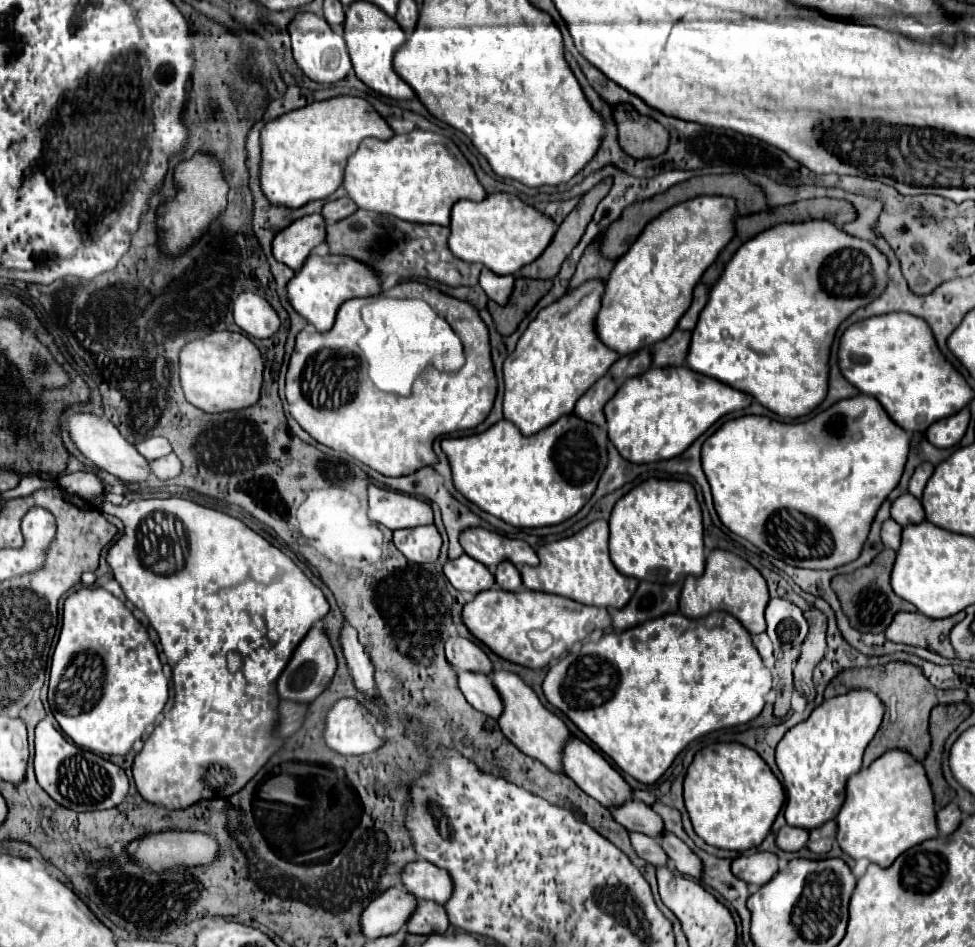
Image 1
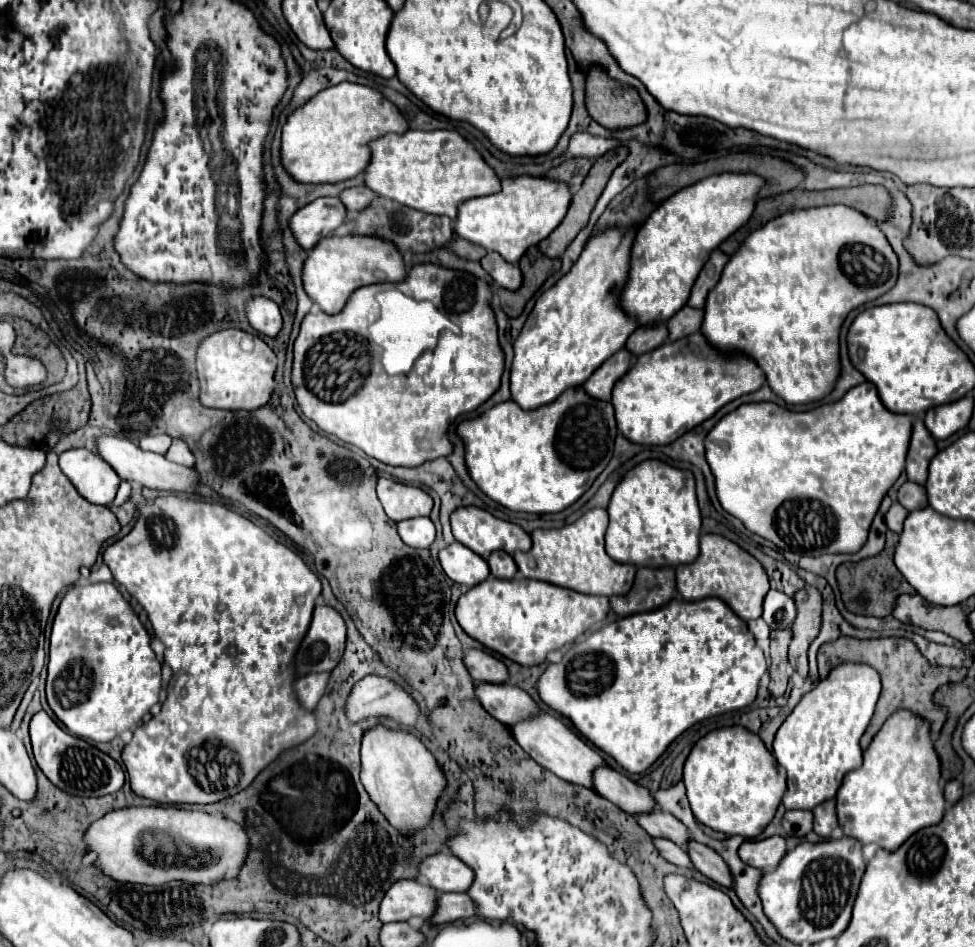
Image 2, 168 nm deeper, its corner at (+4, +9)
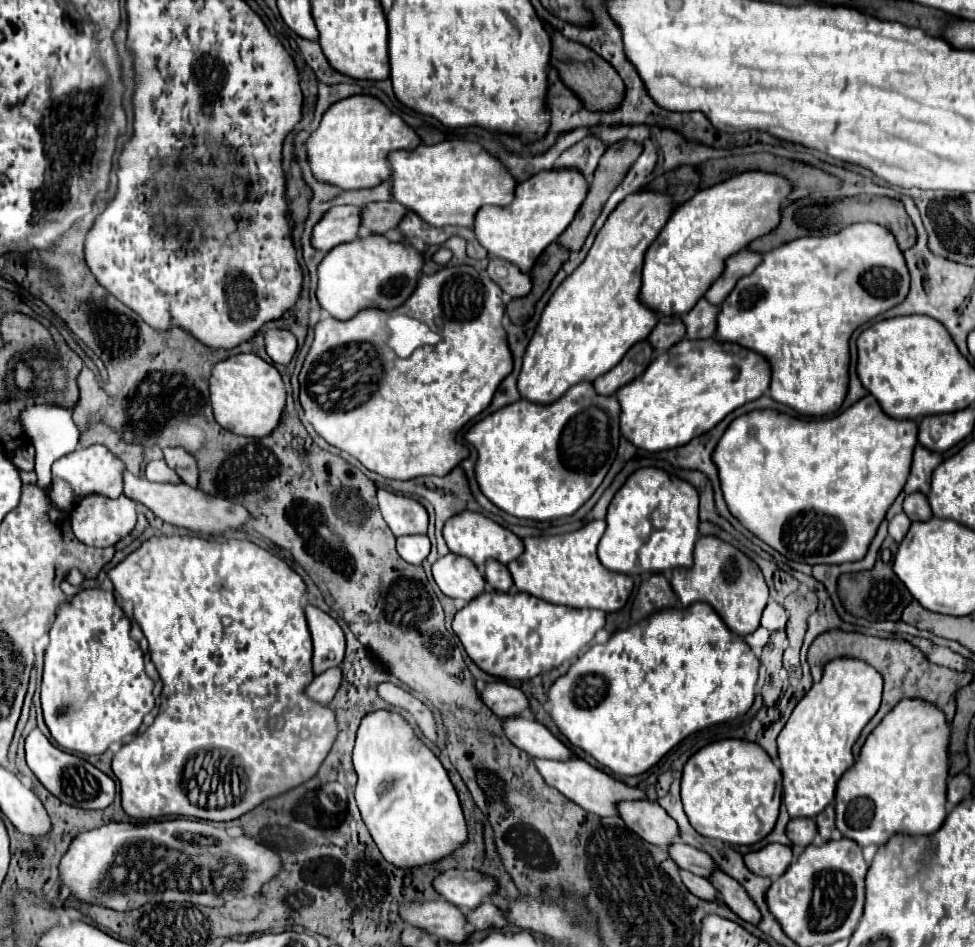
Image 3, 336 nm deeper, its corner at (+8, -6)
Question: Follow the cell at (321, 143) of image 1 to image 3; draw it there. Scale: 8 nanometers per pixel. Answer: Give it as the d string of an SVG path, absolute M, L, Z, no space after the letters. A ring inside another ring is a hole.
M351 95L325 111L319 129L307 139L307 153L311 171L319 181L343 189L365 189L391 179L391 165L387 163L391 149L415 149L419 143L415 129L389 111L381 99Z

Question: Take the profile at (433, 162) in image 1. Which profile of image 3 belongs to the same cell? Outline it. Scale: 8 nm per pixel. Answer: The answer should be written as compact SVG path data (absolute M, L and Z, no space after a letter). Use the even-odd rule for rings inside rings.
M455 139L437 145L419 145L411 151L393 151L389 153L389 161L393 165L395 201L435 227L471 227L475 213L483 205L509 205L517 187L509 169L475 141Z

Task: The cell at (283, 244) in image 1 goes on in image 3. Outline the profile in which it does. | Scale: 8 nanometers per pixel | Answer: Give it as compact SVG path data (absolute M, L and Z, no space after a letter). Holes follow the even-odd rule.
M355 205L331 207L313 229L313 247L327 253L341 243L357 239L359 227L361 209L357 209Z

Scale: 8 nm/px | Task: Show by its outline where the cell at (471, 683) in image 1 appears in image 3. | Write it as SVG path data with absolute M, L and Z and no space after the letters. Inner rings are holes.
M511 717L503 721L505 735L519 749L539 759L571 759L573 751L563 745L545 725L529 717Z

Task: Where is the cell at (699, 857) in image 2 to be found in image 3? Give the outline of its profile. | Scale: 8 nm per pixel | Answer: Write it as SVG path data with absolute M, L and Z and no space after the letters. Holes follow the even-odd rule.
M717 871L709 877L709 881L719 891L719 899L723 899L735 915L739 915L741 919L745 919L753 925L759 923L759 909L755 907L755 903L751 903L747 891L743 891L743 887L735 879L725 875L723 871Z

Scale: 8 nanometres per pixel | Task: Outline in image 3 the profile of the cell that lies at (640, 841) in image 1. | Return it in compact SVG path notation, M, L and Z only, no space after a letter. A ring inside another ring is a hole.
M681 871L681 879L685 883L685 887L697 895L699 899L707 899L707 901L715 901L717 899L717 889L711 885L709 879L703 879L703 877L697 877L689 871Z

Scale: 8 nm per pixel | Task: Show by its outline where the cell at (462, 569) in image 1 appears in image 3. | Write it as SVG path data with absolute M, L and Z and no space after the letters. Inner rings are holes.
M447 553L433 563L433 579L447 597L461 597L465 601L475 599L485 589L485 579L479 569L461 555Z

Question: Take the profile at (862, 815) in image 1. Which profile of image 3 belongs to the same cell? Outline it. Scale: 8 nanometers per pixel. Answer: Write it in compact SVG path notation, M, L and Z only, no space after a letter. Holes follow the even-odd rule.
M903 699L897 703L887 717L867 735L861 753L853 767L849 767L839 783L835 793L835 811L837 811L837 829L843 837L855 839L861 847L871 843L883 845L895 833L905 835L931 835L935 833L947 815L947 777L949 777L949 735L951 727L933 703L923 703L923 699Z

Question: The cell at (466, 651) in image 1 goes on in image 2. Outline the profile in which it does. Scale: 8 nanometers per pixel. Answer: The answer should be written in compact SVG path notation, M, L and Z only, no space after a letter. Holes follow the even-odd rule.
M465 648L463 662L469 674L473 676L473 680L487 680L487 682L505 682L507 680L505 664L483 650Z

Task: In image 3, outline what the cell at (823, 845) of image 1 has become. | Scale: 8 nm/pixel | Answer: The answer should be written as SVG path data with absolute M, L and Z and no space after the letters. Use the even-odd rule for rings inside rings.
M829 805L825 807L817 817L817 827L819 827L819 839L821 841L831 841L835 837L835 807Z

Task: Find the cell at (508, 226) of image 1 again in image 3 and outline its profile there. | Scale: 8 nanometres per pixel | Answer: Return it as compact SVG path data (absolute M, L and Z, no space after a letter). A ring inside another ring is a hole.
M549 169L533 175L515 189L515 199L507 207L481 207L475 217L475 235L491 257L515 263L529 273L535 259L567 229L587 195L587 181L575 169Z

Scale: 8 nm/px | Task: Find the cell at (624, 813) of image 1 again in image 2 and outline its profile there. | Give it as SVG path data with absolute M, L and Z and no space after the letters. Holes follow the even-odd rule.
M651 810L645 814L637 814L637 822L639 822L639 826L643 826L643 830L649 836L667 838L667 840L675 842L677 846L683 846L689 838L685 824L663 810Z

